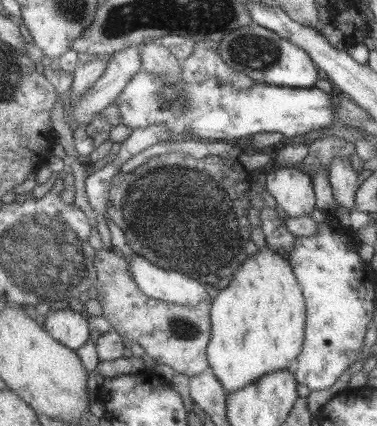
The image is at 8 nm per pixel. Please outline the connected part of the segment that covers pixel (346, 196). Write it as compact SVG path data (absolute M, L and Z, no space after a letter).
M335 157L327 169L328 181L334 201L344 209L352 210L354 198L359 187L358 176L350 167L351 161Z

